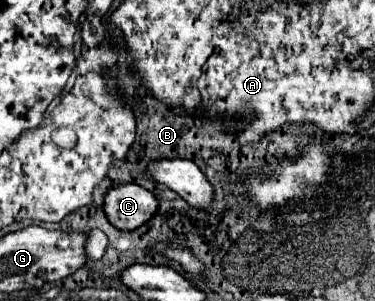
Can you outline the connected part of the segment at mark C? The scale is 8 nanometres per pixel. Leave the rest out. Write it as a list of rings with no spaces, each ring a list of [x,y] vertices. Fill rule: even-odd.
[[[137,183],[117,185],[105,195],[105,215],[121,231],[145,225],[157,213],[157,197]]]

